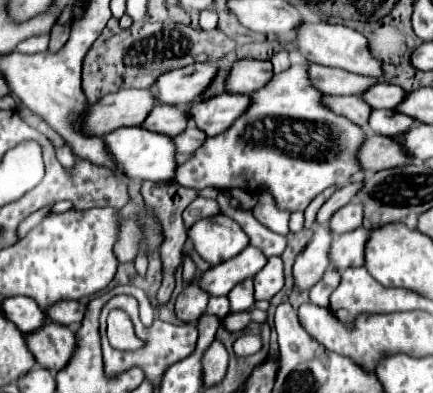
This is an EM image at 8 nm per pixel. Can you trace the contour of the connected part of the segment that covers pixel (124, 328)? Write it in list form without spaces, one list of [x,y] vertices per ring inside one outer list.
[[[114,309],[108,315],[108,339],[110,339],[110,345],[116,349],[140,349],[142,347],[142,341],[134,335],[130,317],[120,309]]]

